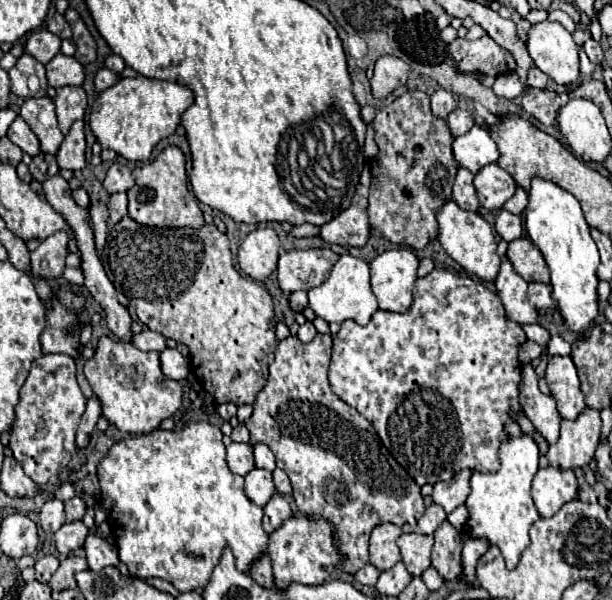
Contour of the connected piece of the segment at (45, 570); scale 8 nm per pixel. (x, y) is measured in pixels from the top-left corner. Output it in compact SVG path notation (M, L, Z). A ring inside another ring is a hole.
M42 556L36 560L36 580L38 582L50 582L52 574L58 570L60 560L56 556Z

